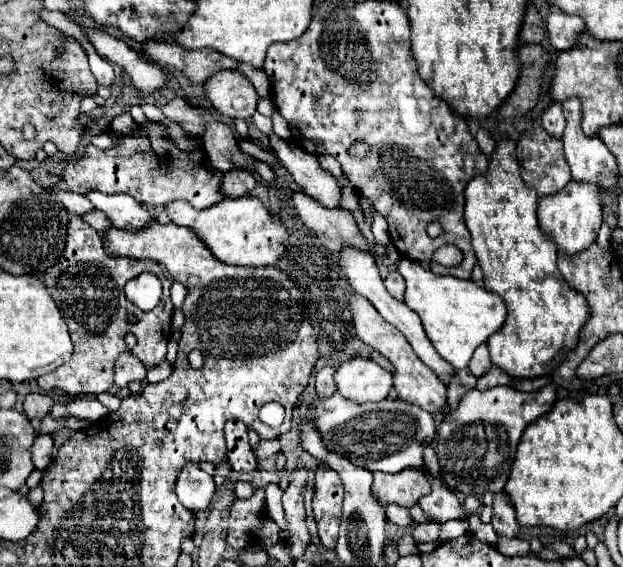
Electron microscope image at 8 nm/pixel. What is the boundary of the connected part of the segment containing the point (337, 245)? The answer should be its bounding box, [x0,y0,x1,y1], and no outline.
[292,191,386,257]

